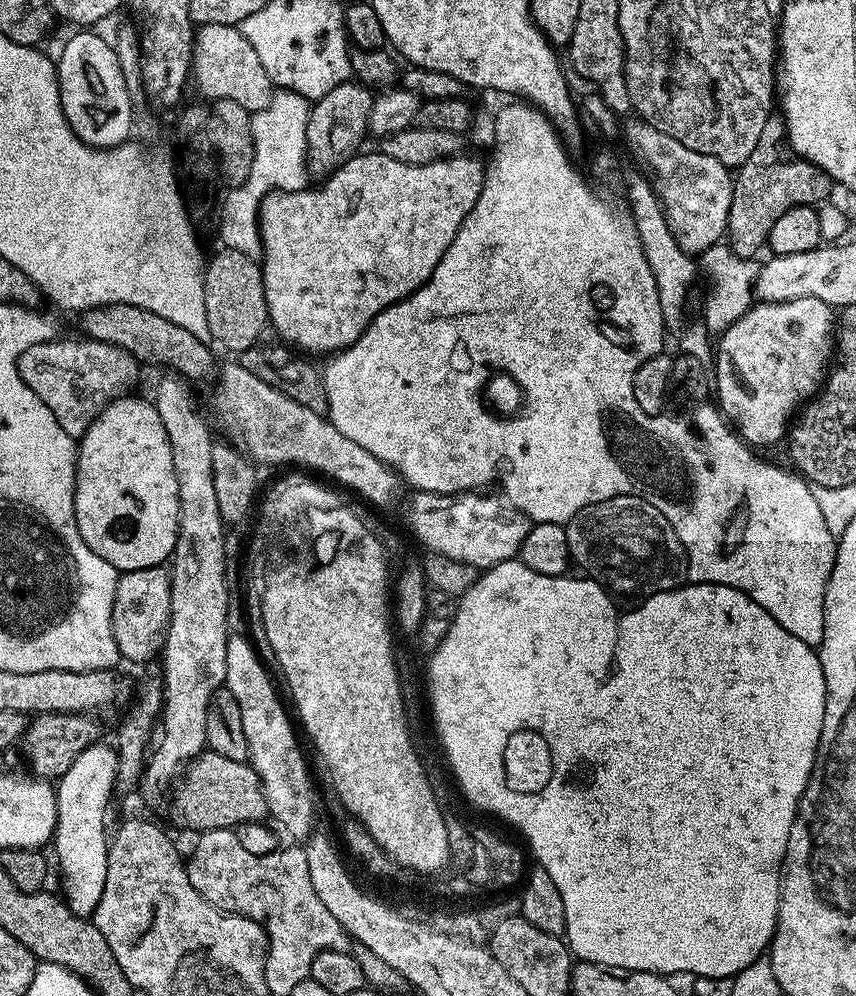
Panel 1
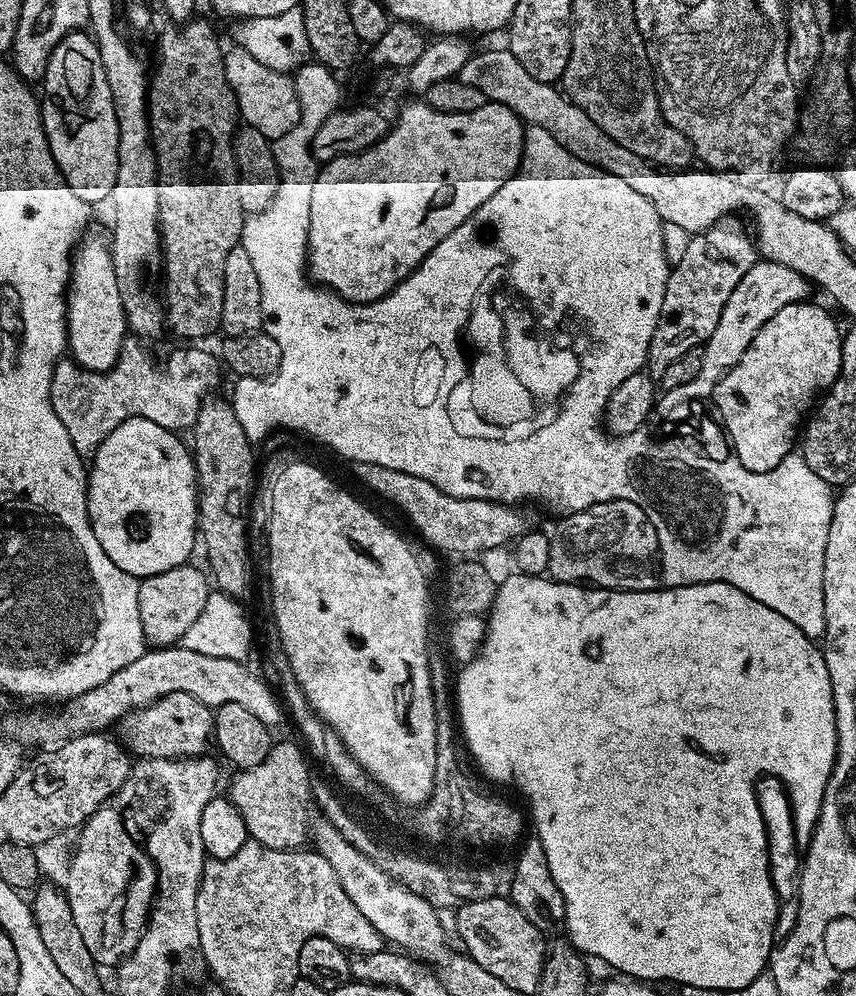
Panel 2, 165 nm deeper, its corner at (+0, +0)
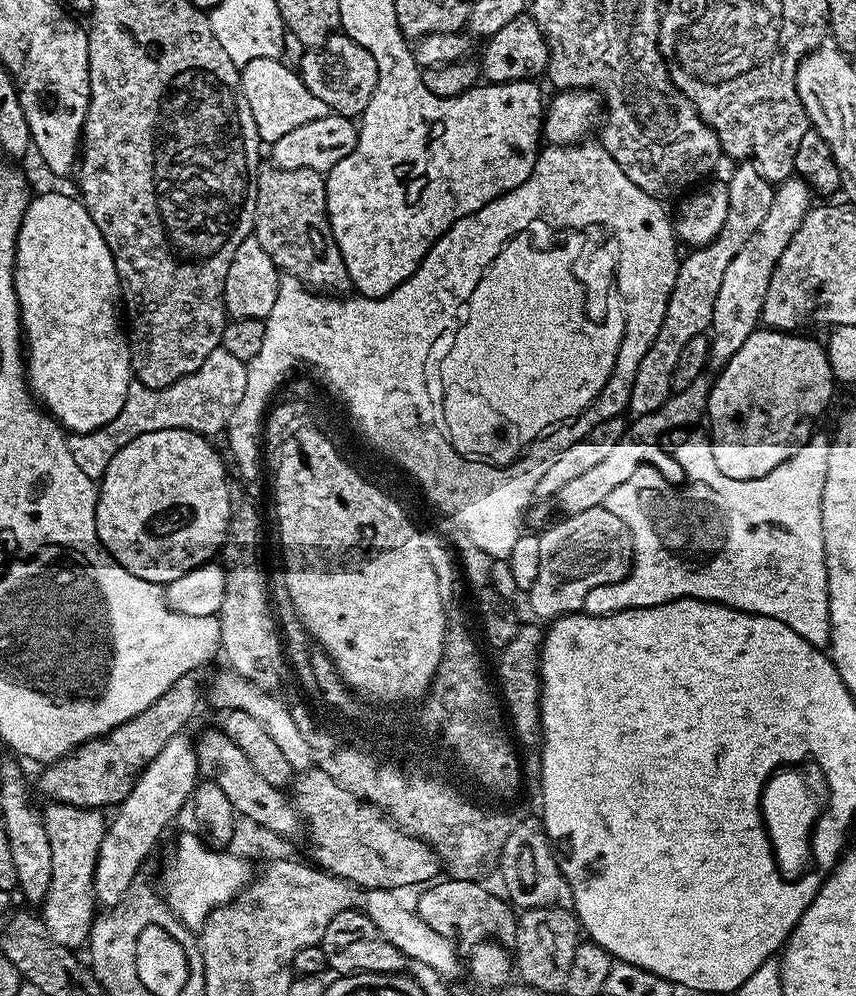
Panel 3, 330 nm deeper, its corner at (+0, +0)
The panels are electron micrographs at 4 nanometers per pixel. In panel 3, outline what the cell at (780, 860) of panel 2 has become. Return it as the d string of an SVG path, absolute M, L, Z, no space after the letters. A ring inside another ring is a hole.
M811 762L781 764L760 788L760 815L764 817L764 826L768 830L772 856L784 879L789 882L805 871L804 863L809 863L812 829L826 800L826 789L822 783L824 778L822 766Z

